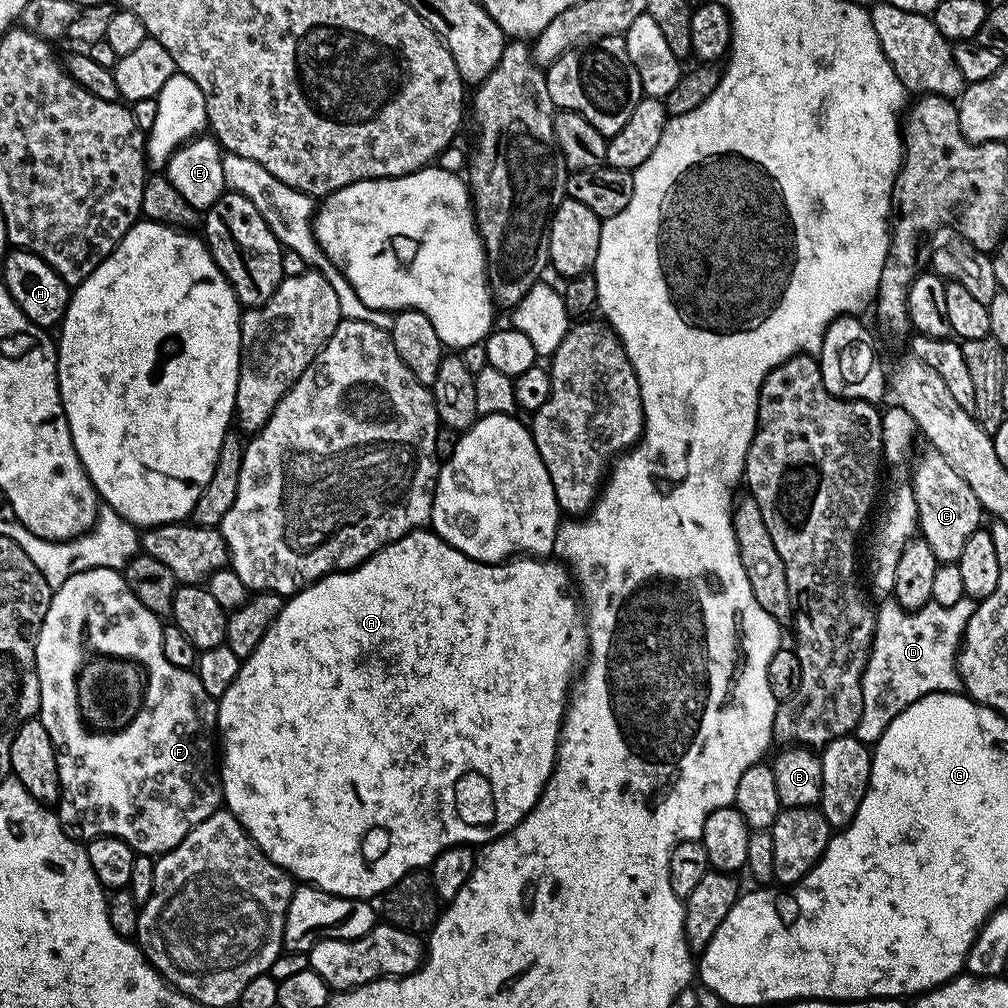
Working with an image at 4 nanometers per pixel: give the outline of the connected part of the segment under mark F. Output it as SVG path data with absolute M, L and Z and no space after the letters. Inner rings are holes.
M88 569L67 578L60 588L53 591L36 643L36 669L40 683L38 718L42 726L46 726L46 734L50 734L50 742L54 742L60 779L58 815L65 834L77 842L87 842L95 836L117 836L138 854L156 858L176 848L178 842L182 842L182 838L198 826L198 822L206 822L210 814L221 811L218 748L214 743L218 736L217 697L202 690L202 682L195 671L175 668L166 662L166 654L162 654L161 617L138 602L119 571ZM88 648L104 648L104 652L124 652L124 656L136 656L136 660L144 660L144 664L148 664L148 672L152 672L148 708L144 708L144 716L128 728L128 736L88 736L88 732L80 728L72 676L76 676L76 664L84 660L84 652L88 652Z

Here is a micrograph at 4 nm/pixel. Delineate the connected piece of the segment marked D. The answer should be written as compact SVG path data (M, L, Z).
M965 598L954 606L927 604L917 612L907 612L895 602L884 602L876 612L872 648L862 678L862 718L855 736L863 744L875 745L890 722L908 704L932 692L955 692L961 687L956 670L956 654L964 638L964 627L972 616L973 601Z

